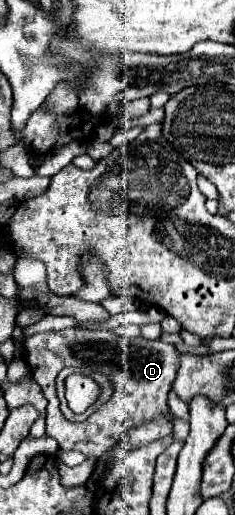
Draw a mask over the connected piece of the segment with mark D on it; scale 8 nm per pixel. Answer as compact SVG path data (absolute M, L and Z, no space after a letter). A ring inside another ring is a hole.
M65 328L65 330L49 330L49 332L37 332L25 340L25 358L29 368L33 368L33 378L41 386L45 398L49 400L47 406L47 436L55 438L61 450L79 450L87 458L101 458L123 432L127 432L131 426L139 426L145 420L157 418L157 416L169 416L171 410L167 406L167 392L171 390L171 384L179 370L179 352L173 344L167 342L151 342L145 338L121 338L111 330L85 330L85 328ZM89 360L89 368L97 368L99 372L107 374L109 380L115 386L115 394L109 402L105 402L95 414L91 414L85 422L75 424L63 418L59 410L59 400L55 396L55 376L65 366L83 366Z

